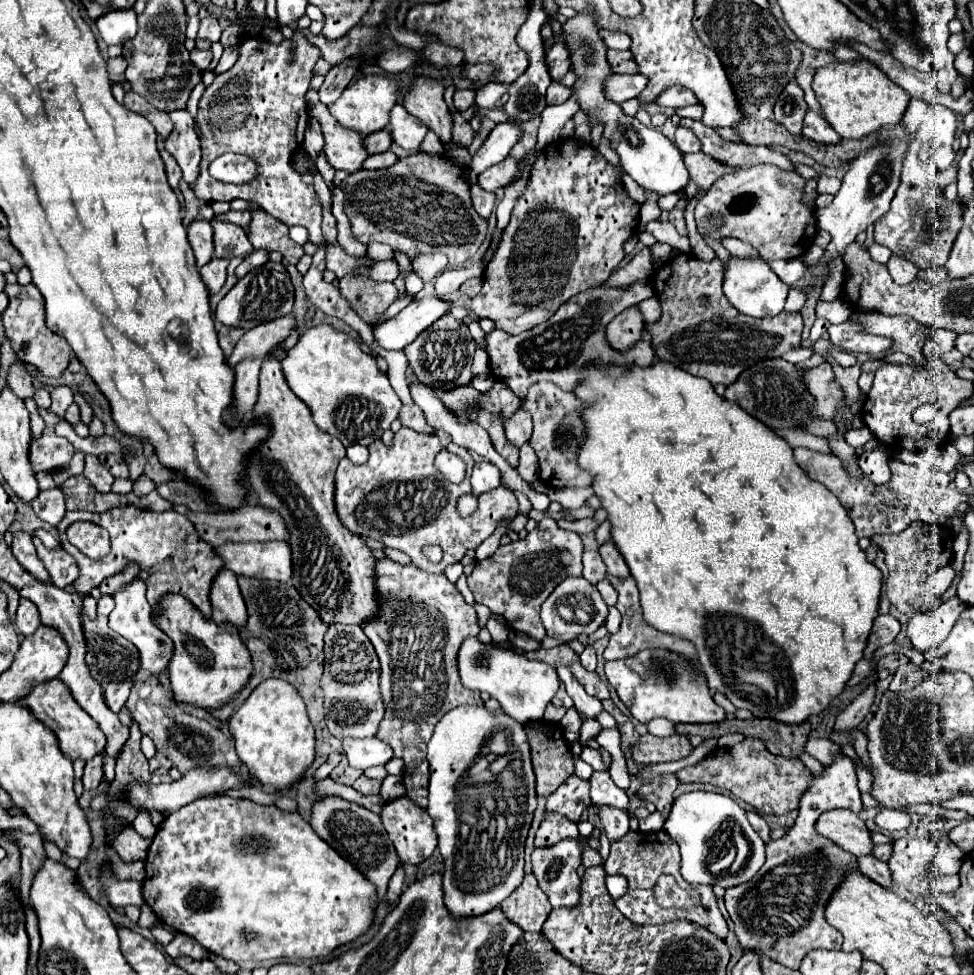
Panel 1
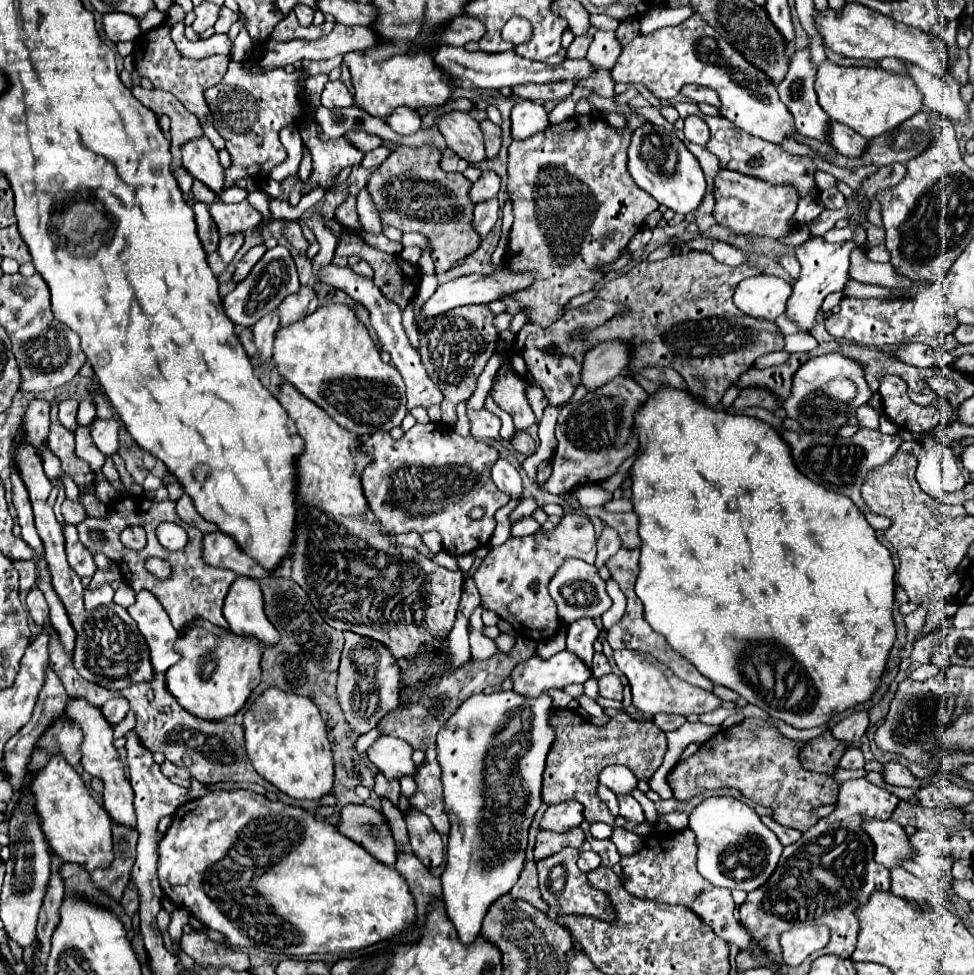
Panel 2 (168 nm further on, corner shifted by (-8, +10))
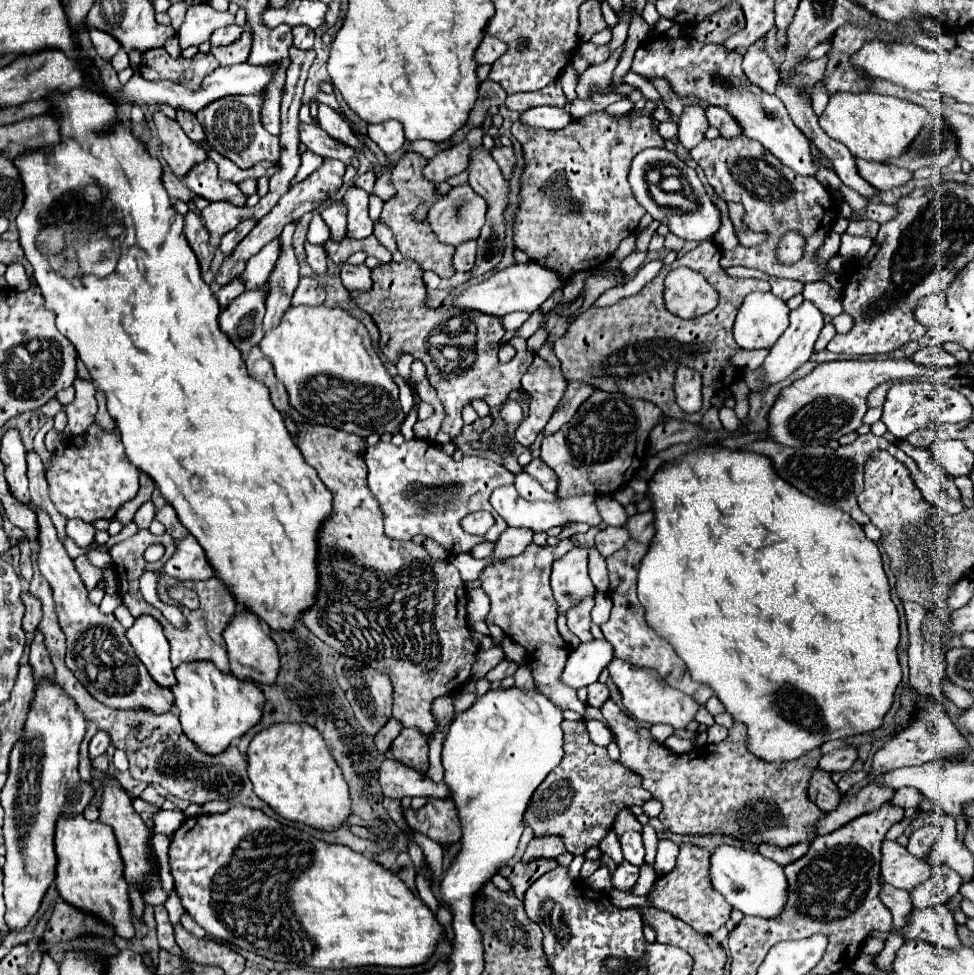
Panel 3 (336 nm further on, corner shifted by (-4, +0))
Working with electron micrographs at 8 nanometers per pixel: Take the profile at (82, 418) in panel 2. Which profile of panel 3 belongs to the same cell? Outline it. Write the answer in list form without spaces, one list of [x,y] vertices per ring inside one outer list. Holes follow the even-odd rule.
[[[77,378],[73,382],[75,386],[75,392],[77,392],[77,398],[73,404],[67,404],[65,406],[65,412],[67,412],[67,418],[69,418],[69,424],[65,428],[65,436],[71,438],[71,436],[79,436],[83,432],[87,432],[87,428],[93,424],[93,418],[97,414],[97,402],[95,402],[96,387],[91,380],[83,380],[83,378]]]

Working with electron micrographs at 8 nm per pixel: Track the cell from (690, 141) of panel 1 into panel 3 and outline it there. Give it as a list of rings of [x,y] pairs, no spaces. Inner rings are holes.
[[[689,106],[679,118],[679,144],[687,150],[693,150],[707,132],[709,124],[705,118],[705,110],[701,106]]]

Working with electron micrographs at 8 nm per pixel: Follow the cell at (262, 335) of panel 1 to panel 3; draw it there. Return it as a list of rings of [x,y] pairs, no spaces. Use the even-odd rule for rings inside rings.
[[[301,278],[299,286],[291,298],[291,306],[321,306],[325,300],[325,288],[319,280]]]

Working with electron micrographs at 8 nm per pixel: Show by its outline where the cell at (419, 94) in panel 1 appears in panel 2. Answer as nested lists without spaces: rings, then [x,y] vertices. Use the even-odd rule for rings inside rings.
[[[451,112],[437,120],[437,128],[443,134],[447,146],[469,164],[485,160],[485,144],[479,122],[465,112]]]

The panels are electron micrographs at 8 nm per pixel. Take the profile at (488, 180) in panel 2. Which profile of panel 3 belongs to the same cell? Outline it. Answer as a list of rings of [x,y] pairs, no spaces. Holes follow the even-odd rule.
[[[463,184],[463,186],[455,186],[443,200],[439,200],[429,210],[429,222],[441,242],[459,246],[461,242],[479,236],[483,220],[485,220],[485,212],[487,212],[487,202],[469,184]]]

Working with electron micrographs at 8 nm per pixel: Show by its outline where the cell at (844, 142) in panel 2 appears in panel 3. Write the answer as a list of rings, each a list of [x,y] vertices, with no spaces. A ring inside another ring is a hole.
[[[855,158],[855,162],[857,162],[859,176],[877,190],[891,190],[911,180],[911,172],[903,168],[899,170],[889,164],[879,164],[879,162],[869,162],[869,160],[859,160],[859,158]]]

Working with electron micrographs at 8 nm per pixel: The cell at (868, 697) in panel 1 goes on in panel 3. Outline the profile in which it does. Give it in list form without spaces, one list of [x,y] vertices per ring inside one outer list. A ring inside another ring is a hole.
[[[849,744],[845,748],[837,748],[829,754],[823,754],[823,758],[819,760],[819,766],[827,772],[843,772],[843,770],[849,770],[855,760],[857,760],[857,746]]]

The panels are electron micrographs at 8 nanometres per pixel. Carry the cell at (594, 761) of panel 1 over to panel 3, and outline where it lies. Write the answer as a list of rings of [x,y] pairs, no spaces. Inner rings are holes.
[[[625,806],[617,812],[615,816],[615,830],[617,832],[625,832],[625,830],[637,830],[641,832],[641,822],[637,820],[637,816],[631,812],[631,806]]]

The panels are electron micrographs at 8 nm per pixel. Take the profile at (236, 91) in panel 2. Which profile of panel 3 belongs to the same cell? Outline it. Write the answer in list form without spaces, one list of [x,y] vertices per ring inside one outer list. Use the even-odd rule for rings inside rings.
[[[265,92],[253,94],[253,96],[225,96],[223,100],[213,100],[211,104],[207,104],[207,108],[203,108],[203,112],[197,112],[197,120],[205,130],[209,146],[213,150],[217,150],[219,154],[223,154],[225,158],[229,158],[231,162],[235,162],[239,168],[251,168],[263,160],[267,160],[267,162],[279,160],[279,138],[271,136],[261,124],[263,100],[265,100]]]

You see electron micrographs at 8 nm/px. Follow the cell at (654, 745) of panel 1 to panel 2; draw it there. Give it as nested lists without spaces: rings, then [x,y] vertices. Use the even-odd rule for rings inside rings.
[[[553,710],[551,724],[555,726],[557,740],[547,756],[547,766],[543,774],[543,790],[541,800],[547,806],[561,804],[567,800],[577,800],[583,804],[583,818],[587,822],[605,822],[613,824],[615,818],[611,816],[609,808],[597,794],[599,786],[599,772],[609,764],[623,764],[627,766],[637,780],[651,780],[655,770],[663,762],[663,754],[667,748],[665,732],[655,726],[655,722],[635,722],[627,714],[619,712],[611,718],[611,722],[603,728],[597,728],[587,718],[583,718],[575,710]]]

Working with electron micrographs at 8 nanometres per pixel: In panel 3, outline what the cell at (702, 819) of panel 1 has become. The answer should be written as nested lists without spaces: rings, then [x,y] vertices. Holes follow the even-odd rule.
[[[729,844],[717,846],[711,854],[709,880],[711,886],[715,886],[715,890],[743,914],[773,918],[783,910],[787,900],[787,880],[783,874],[783,866],[775,864],[773,860],[767,860],[757,850]]]

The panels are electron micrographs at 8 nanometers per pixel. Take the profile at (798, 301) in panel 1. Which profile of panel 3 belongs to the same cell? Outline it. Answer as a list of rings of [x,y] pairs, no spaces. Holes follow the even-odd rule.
[[[737,350],[733,356],[731,356],[731,362],[741,368],[741,370],[755,370],[757,366],[763,364],[767,352],[763,350],[755,350],[755,352],[747,352],[747,350]]]

